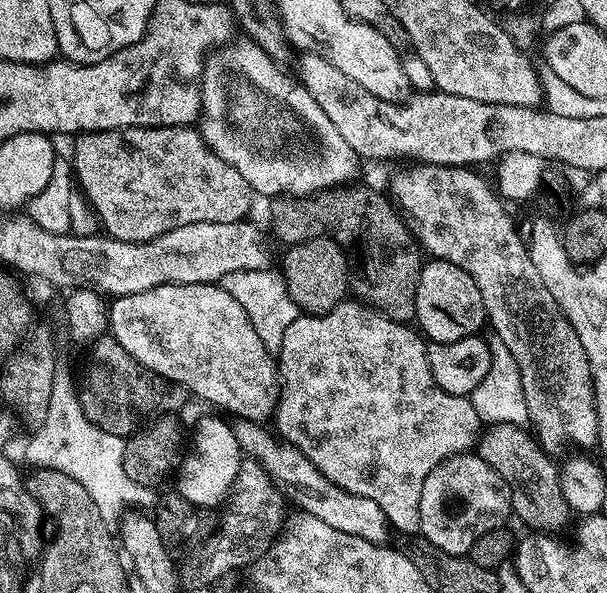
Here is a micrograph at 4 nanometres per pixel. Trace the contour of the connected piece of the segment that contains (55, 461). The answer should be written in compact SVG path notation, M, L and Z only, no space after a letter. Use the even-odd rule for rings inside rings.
M53 389L49 400L46 425L36 430L26 449L28 461L34 468L65 473L93 497L97 509L105 517L118 516L128 506L125 497L147 495L154 498L154 490L132 480L124 469L124 449L126 442L119 435L106 433L93 425L81 409L78 396L73 389ZM120 510L120 511L119 511ZM119 511L119 512L118 512Z

